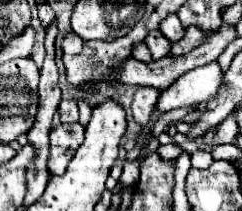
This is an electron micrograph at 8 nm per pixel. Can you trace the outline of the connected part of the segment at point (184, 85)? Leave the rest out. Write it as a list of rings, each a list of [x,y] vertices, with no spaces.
[[[218,61],[196,67],[182,75],[174,85],[160,93],[158,109],[170,111],[176,107],[192,107],[196,103],[208,103],[218,95],[218,89],[224,83],[224,71]]]

